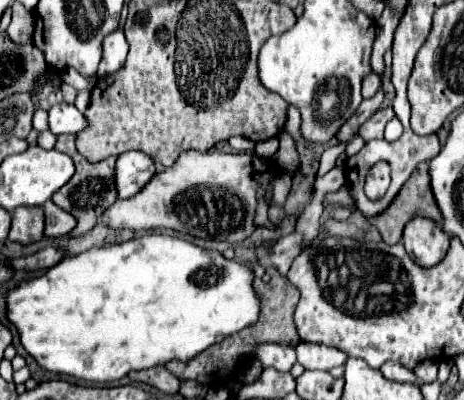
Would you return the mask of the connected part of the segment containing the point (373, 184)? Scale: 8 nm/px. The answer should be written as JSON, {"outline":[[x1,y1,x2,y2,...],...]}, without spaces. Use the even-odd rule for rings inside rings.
{"outline":[[374,164,372,172,366,178,366,196,370,200,380,200,390,186,390,168,388,164]]}

